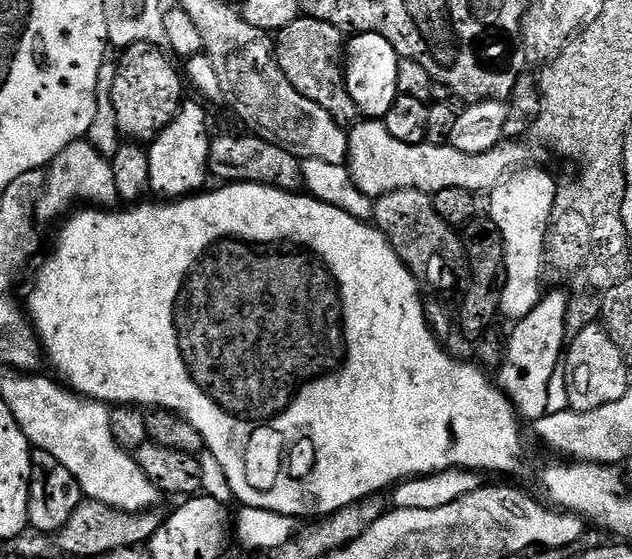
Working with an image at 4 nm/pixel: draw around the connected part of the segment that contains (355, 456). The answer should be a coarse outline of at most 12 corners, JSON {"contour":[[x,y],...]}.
{"contour":[[231,183],[77,209],[27,314],[238,504],[507,471],[388,237]]}

